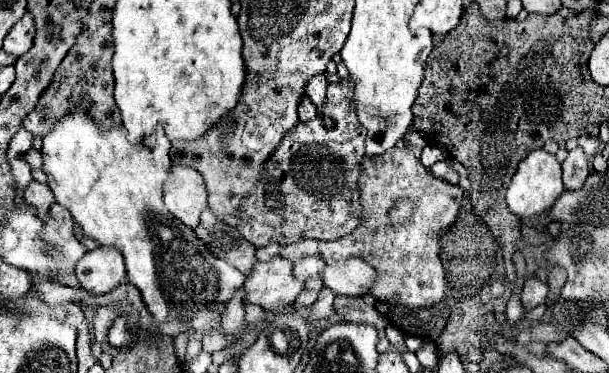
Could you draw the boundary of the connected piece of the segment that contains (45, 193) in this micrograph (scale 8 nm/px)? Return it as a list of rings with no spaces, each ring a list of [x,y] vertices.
[[[32,180],[28,184],[28,188],[24,190],[24,200],[28,204],[36,206],[40,212],[48,210],[54,204],[54,196],[52,196],[52,190],[48,188],[48,184],[40,184],[36,180]]]

